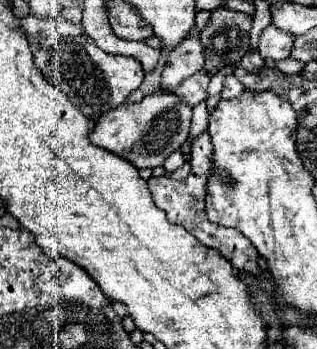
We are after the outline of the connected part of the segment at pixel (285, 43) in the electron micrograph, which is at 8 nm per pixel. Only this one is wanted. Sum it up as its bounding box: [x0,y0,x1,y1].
[260,24,294,60]

